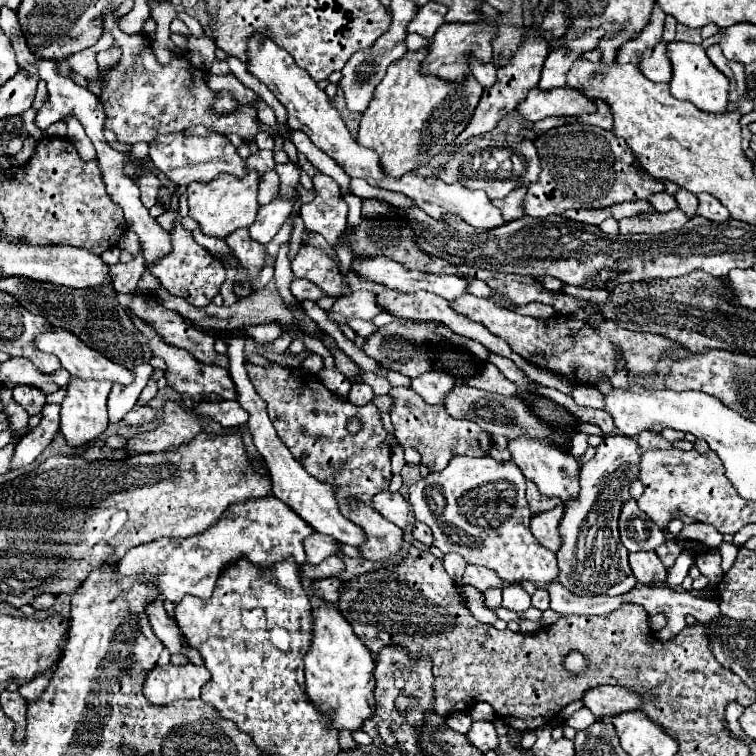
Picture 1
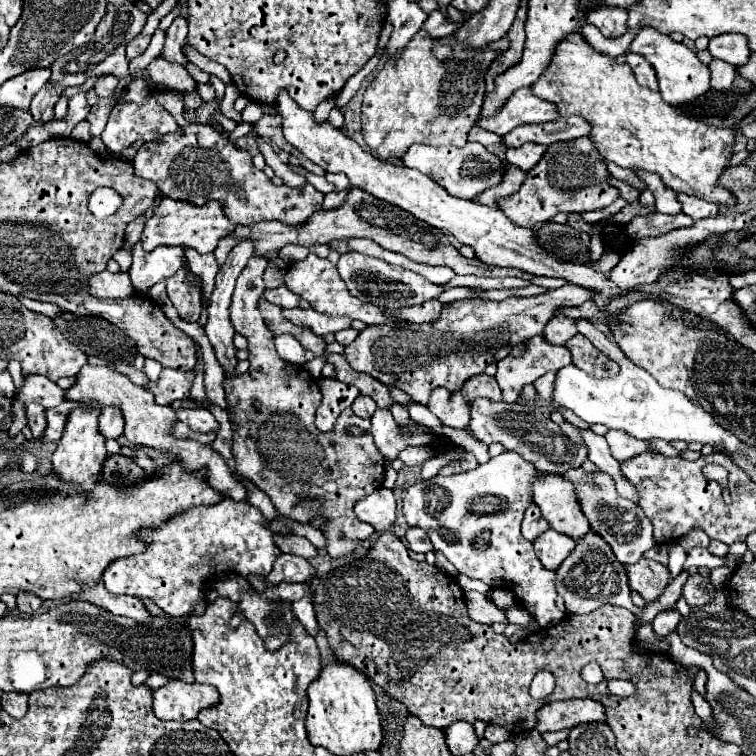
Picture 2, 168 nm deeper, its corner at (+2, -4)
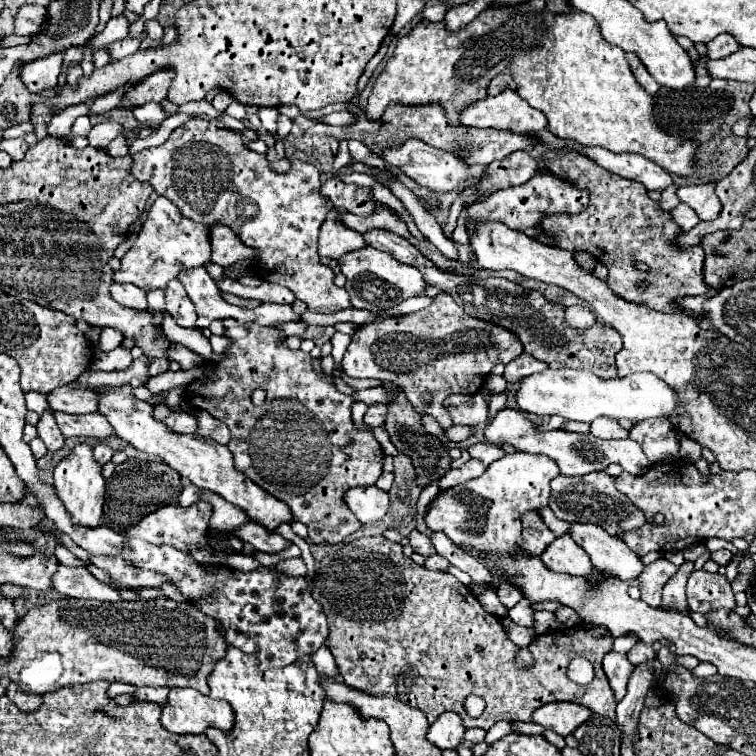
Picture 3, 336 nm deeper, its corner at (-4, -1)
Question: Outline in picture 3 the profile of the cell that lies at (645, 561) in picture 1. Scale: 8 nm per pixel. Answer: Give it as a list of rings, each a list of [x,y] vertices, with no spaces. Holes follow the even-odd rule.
[[[658,558],[656,562],[648,564],[646,570],[640,574],[640,590],[642,600],[650,606],[660,606],[662,602],[662,586],[676,574],[676,566],[666,558]]]

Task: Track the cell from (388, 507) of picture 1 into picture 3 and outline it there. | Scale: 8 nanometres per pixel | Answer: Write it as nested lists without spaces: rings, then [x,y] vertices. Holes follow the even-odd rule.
[[[358,486],[350,488],[346,492],[346,498],[342,498],[346,506],[350,506],[352,514],[362,522],[378,522],[384,518],[384,514],[390,508],[390,498],[386,492],[378,490],[376,486]]]

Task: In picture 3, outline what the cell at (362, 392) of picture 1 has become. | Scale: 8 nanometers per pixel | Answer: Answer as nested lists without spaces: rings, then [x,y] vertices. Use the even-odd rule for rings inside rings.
[[[374,404],[368,408],[366,416],[364,416],[364,424],[368,428],[376,428],[382,426],[386,422],[386,406],[384,404]]]

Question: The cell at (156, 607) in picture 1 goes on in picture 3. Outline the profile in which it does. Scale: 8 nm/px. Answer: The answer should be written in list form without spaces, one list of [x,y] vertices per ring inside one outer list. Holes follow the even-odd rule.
[[[58,566],[54,578],[54,590],[68,598],[92,598],[100,602],[118,602],[120,592],[98,582],[84,566],[80,568],[68,568]]]

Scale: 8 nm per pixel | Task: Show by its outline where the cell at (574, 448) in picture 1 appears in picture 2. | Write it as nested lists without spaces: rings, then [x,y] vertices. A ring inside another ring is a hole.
[[[574,467],[574,469],[568,469],[564,473],[564,477],[574,481],[580,505],[582,505],[586,517],[590,519],[592,529],[596,529],[608,541],[608,545],[612,547],[612,551],[620,563],[624,563],[624,565],[636,563],[648,549],[652,549],[656,545],[654,535],[652,535],[652,523],[648,521],[648,517],[636,503],[630,503],[628,499],[622,499],[616,493],[616,487],[614,487],[614,481],[610,475],[586,473],[582,467]]]

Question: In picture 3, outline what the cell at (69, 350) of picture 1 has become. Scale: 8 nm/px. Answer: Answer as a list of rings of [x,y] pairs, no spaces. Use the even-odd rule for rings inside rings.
[[[120,386],[116,392],[102,392],[100,394],[100,408],[98,410],[114,426],[116,436],[126,440],[136,450],[142,450],[142,452],[148,452],[148,454],[162,458],[172,470],[176,470],[182,478],[188,478],[194,486],[210,490],[210,492],[218,494],[220,498],[224,498],[226,502],[242,508],[252,522],[264,526],[268,532],[276,532],[276,528],[280,524],[284,524],[284,522],[290,524],[294,520],[290,514],[290,508],[284,502],[280,502],[272,494],[266,494],[266,490],[262,490],[258,484],[250,482],[250,478],[246,478],[242,472],[238,472],[234,468],[232,454],[226,446],[222,446],[214,440],[206,440],[198,434],[174,434],[174,432],[170,432],[164,422],[158,422],[152,416],[154,408],[148,402],[136,400],[130,392],[132,392],[130,386]]]

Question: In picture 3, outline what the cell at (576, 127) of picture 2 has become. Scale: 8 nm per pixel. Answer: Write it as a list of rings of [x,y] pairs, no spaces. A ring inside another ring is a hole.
[[[392,102],[386,108],[386,114],[382,114],[382,128],[378,134],[362,134],[360,142],[366,146],[380,146],[380,148],[394,148],[410,138],[418,138],[422,142],[428,142],[428,146],[440,148],[440,150],[454,150],[462,154],[462,160],[472,164],[490,164],[494,160],[502,160],[508,154],[516,150],[528,150],[534,146],[534,138],[526,134],[514,134],[504,130],[478,130],[478,128],[464,128],[464,126],[450,126],[446,122],[446,114],[442,106],[438,104],[420,104],[420,106],[402,106],[398,102]]]

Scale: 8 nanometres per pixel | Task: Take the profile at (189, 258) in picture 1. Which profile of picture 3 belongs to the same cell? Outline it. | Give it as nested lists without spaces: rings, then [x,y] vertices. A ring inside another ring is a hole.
[[[172,280],[166,286],[164,294],[166,294],[166,312],[176,320],[178,326],[192,328],[196,322],[196,312],[184,286],[178,280]]]

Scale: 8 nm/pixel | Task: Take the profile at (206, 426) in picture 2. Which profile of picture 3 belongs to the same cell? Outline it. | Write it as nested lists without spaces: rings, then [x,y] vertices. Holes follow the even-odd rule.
[[[172,412],[168,418],[166,418],[166,426],[170,426],[170,430],[174,430],[176,434],[194,434],[198,424],[198,420],[188,414],[188,412],[182,412],[182,414],[176,414]]]

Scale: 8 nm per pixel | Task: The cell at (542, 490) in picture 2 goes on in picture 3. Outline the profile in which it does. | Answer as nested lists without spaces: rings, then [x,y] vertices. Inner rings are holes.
[[[572,524],[570,536],[578,546],[586,550],[594,568],[600,574],[618,580],[636,580],[642,574],[644,564],[626,542],[616,536],[610,536],[602,526],[596,524]]]

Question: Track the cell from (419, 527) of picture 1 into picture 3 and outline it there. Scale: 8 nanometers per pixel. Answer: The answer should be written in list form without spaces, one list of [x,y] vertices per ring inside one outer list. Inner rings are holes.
[[[412,530],[408,538],[410,538],[410,546],[414,548],[414,552],[422,554],[424,558],[436,554],[436,550],[434,550],[434,546],[432,546],[432,542],[430,542],[430,538],[428,538],[426,534],[422,534],[422,532],[418,532],[418,530]]]

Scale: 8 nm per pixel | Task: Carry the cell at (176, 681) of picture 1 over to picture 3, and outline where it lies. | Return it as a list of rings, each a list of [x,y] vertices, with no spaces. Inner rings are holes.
[[[178,688],[170,690],[160,722],[174,734],[202,734],[210,726],[228,734],[234,726],[234,712],[228,702],[212,700],[192,688]]]

